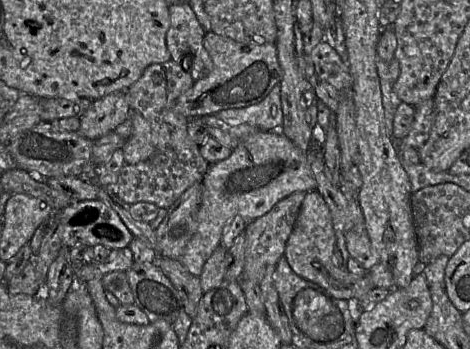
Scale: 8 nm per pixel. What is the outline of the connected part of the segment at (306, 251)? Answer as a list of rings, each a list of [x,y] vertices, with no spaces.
[[[318,190],[310,191],[300,206],[293,231],[286,243],[284,257],[298,276],[319,285],[337,299],[358,303],[375,286],[367,275],[354,276],[334,264],[335,244],[335,231],[329,207]]]

